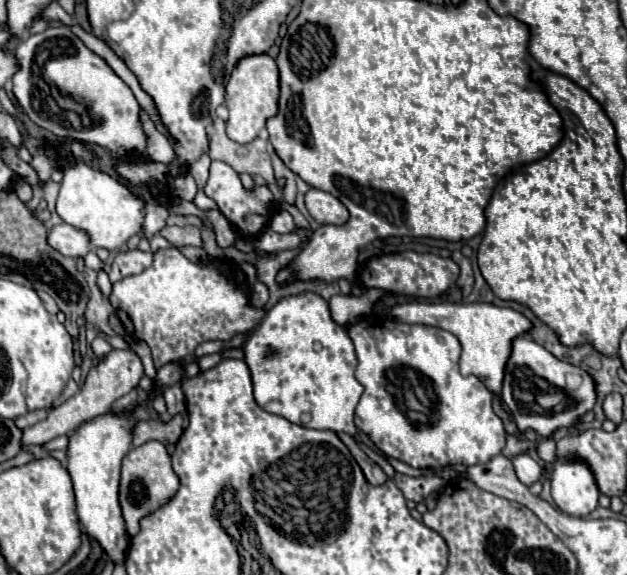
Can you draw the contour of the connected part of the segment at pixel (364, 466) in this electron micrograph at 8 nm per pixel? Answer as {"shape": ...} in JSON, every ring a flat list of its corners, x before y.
{"shape":[[338,433,338,437,344,441,344,445,350,449,350,453,352,453,352,457,356,459,356,463,360,465,360,469,362,469,362,473,366,475,366,481,370,483,370,485,382,485,384,481,386,481,386,475,384,475,384,471,358,447,358,443,350,437,350,435,346,435,346,433]]}

